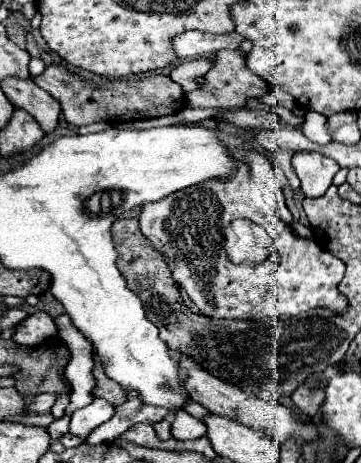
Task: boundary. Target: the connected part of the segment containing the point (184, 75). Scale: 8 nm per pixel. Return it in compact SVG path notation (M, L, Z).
M193 59L193 61L183 61L183 63L175 65L171 69L171 73L173 73L173 79L179 81L183 91L191 93L199 85L195 79L203 77L211 67L214 67L214 63L208 59Z

